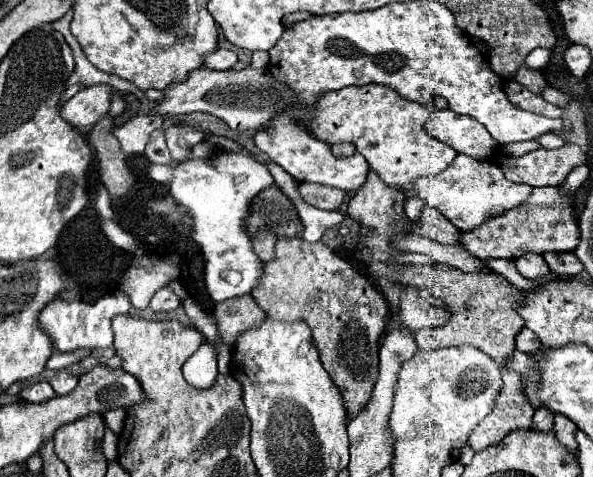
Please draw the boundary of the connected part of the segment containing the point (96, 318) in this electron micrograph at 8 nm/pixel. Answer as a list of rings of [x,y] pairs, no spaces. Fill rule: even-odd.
[[[114,292],[108,296],[102,296],[94,304],[86,302],[68,302],[68,300],[54,300],[50,302],[42,312],[40,312],[40,324],[42,328],[48,328],[48,334],[52,342],[56,344],[56,350],[68,352],[68,350],[78,350],[78,348],[106,348],[112,346],[114,342],[114,332],[112,332],[112,318],[118,314],[128,314],[132,308],[128,294],[124,292]]]

